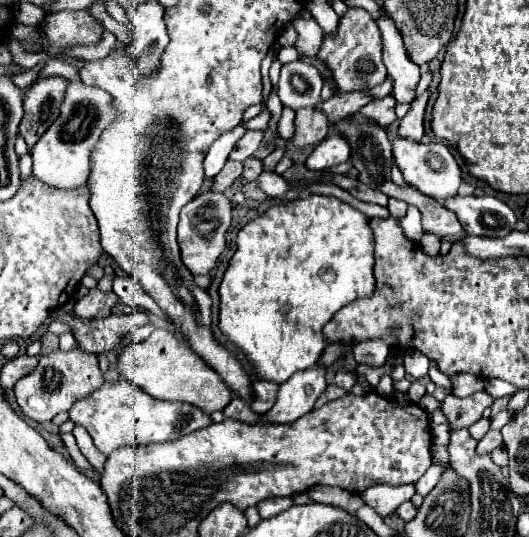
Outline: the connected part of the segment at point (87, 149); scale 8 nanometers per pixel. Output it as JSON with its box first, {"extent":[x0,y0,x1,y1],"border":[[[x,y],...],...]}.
{"extent":[31,81,113,189],"border":[[[69,81],[67,95],[61,105],[61,117],[47,129],[41,141],[37,141],[35,147],[31,149],[33,175],[39,181],[53,185],[57,189],[77,189],[85,185],[89,175],[91,149],[97,143],[101,131],[111,123],[111,119],[113,119],[111,97],[105,91]]]}

